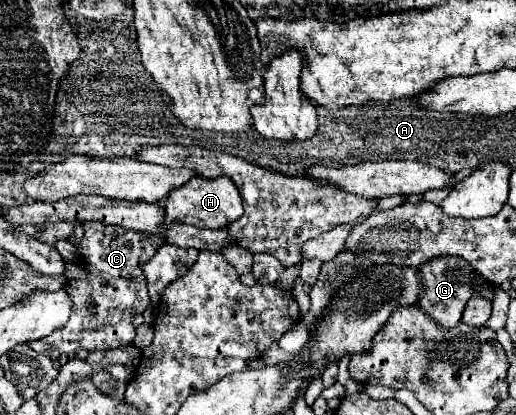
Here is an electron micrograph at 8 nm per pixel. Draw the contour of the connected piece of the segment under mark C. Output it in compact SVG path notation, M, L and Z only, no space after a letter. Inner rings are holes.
M85 222L85 236L77 246L81 264L89 270L87 280L71 280L67 284L67 294L73 302L71 316L65 326L53 334L28 345L41 354L57 360L61 354L75 356L79 350L109 350L117 346L127 346L135 338L135 326L131 324L137 312L149 306L147 278L141 270L155 250L165 242L163 236L153 236L137 230L127 230L123 226L103 226L103 222ZM87 302L95 304L95 314L87 310Z

